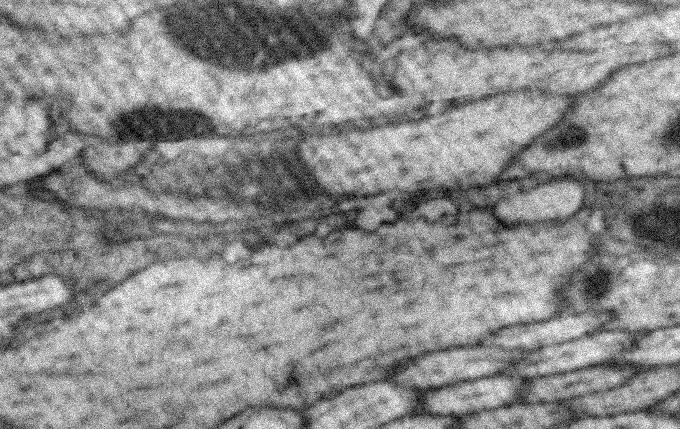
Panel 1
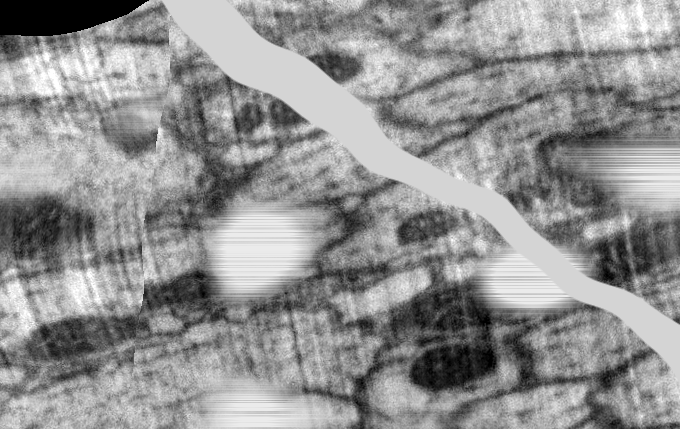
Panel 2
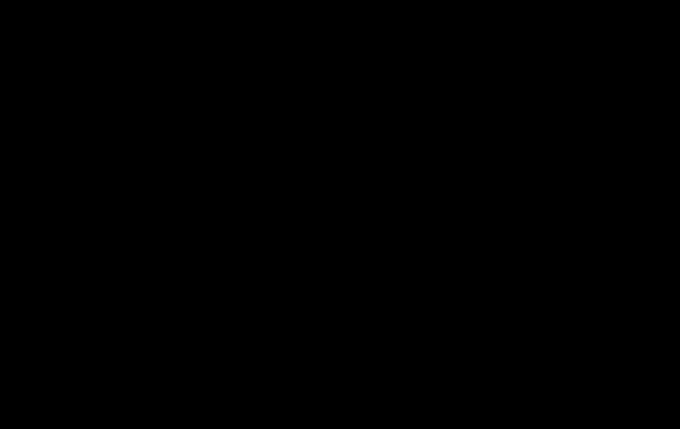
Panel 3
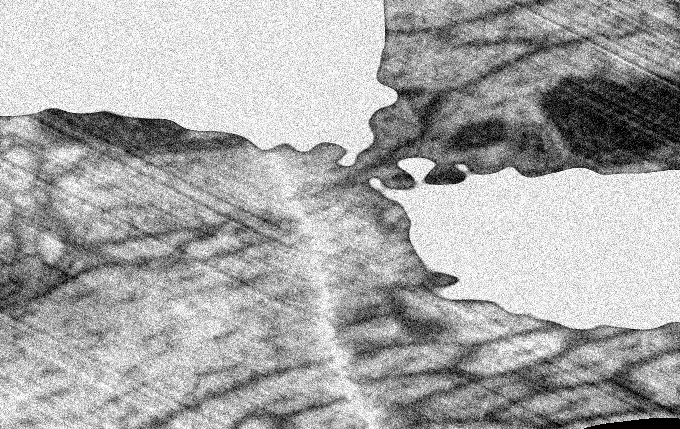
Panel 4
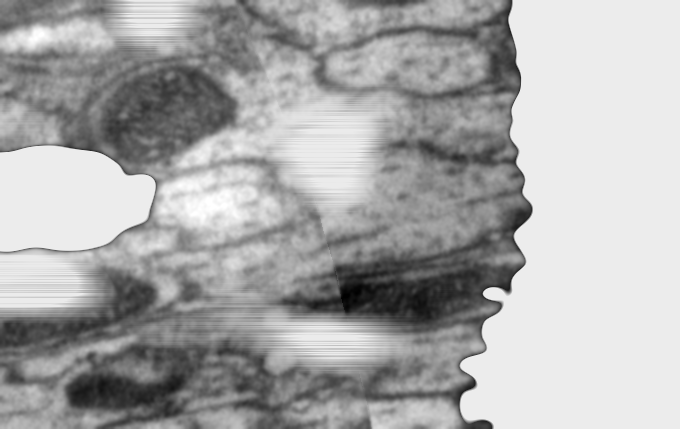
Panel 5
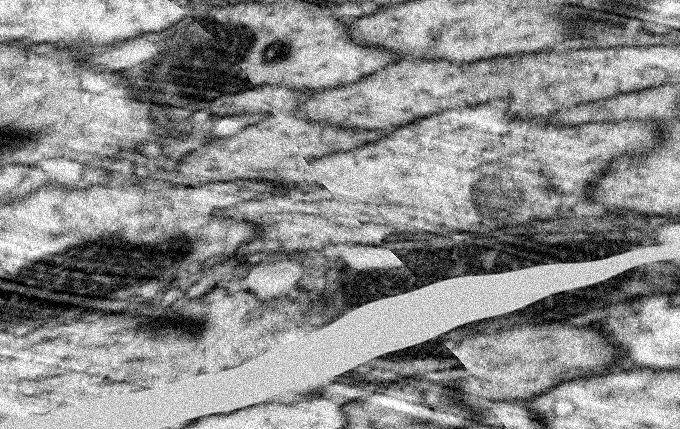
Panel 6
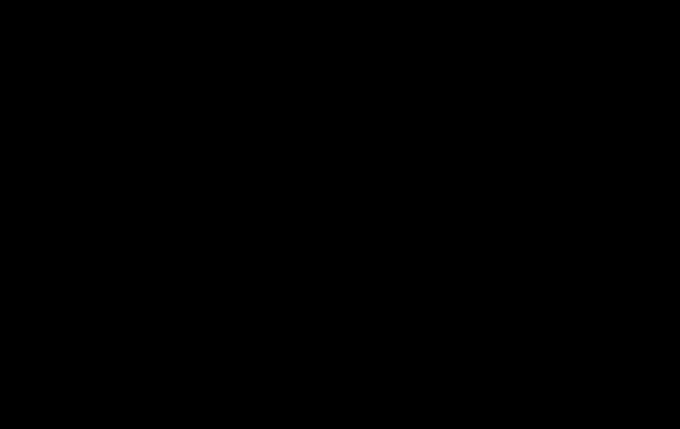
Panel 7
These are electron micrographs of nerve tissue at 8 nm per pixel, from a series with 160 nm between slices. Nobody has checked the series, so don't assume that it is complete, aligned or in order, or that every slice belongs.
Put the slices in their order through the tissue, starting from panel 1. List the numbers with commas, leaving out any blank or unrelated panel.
1, 4, 2, 6, 5

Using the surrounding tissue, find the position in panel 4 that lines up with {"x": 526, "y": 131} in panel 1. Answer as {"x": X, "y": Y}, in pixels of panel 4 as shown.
{"x": 461, "y": 117}

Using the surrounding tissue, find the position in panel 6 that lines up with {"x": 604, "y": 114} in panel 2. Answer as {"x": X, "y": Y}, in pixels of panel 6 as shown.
{"x": 585, "y": 116}

